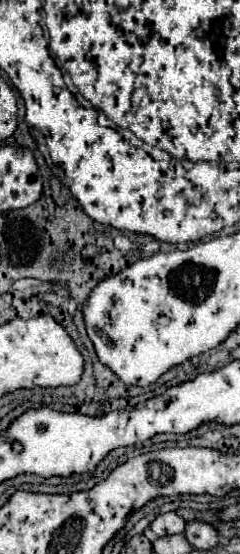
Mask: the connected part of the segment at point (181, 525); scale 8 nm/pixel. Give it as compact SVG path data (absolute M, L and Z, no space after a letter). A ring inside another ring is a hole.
M167 512L155 518L155 522L151 524L151 530L157 536L169 536L169 534L183 534L185 526L187 522L177 512Z

